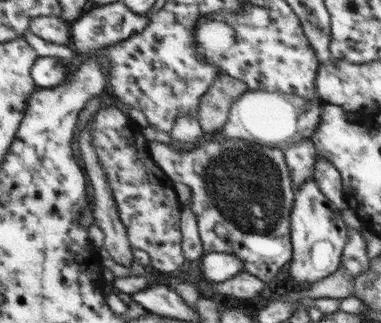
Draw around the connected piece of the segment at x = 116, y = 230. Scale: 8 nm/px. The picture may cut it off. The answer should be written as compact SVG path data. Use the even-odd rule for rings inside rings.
M89 120L85 130L80 134L80 144L81 155L85 164L85 171L88 173L90 184L93 184L93 208L91 209L92 214L96 221L96 225L99 226L99 228L101 228L101 230L104 232L104 249L109 252L111 257L113 257L115 263L123 265L127 268L131 268L135 261L134 257L132 256L133 248L128 242L125 225L123 222L121 222L119 210L117 210L117 202L115 202L115 199L113 199L111 190L109 189L107 180L104 176L104 171L102 170L101 166L99 166L98 159L96 158L93 148L91 147L91 138Z

